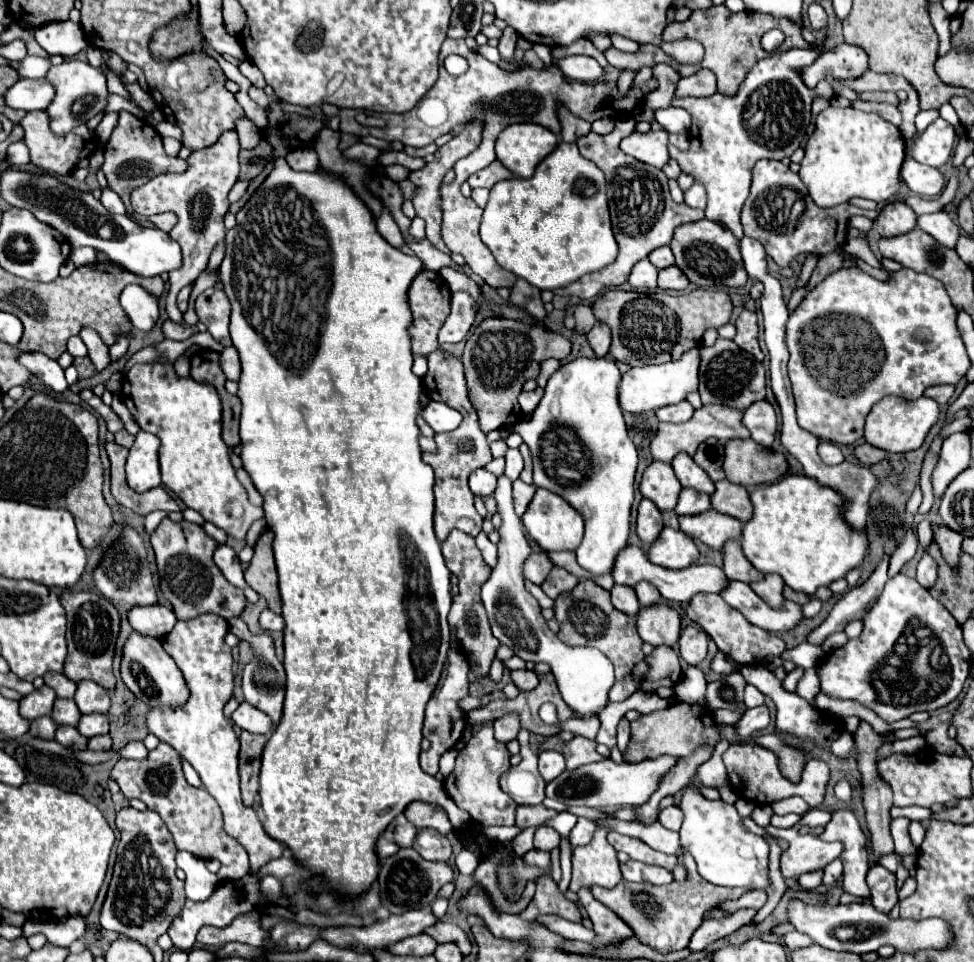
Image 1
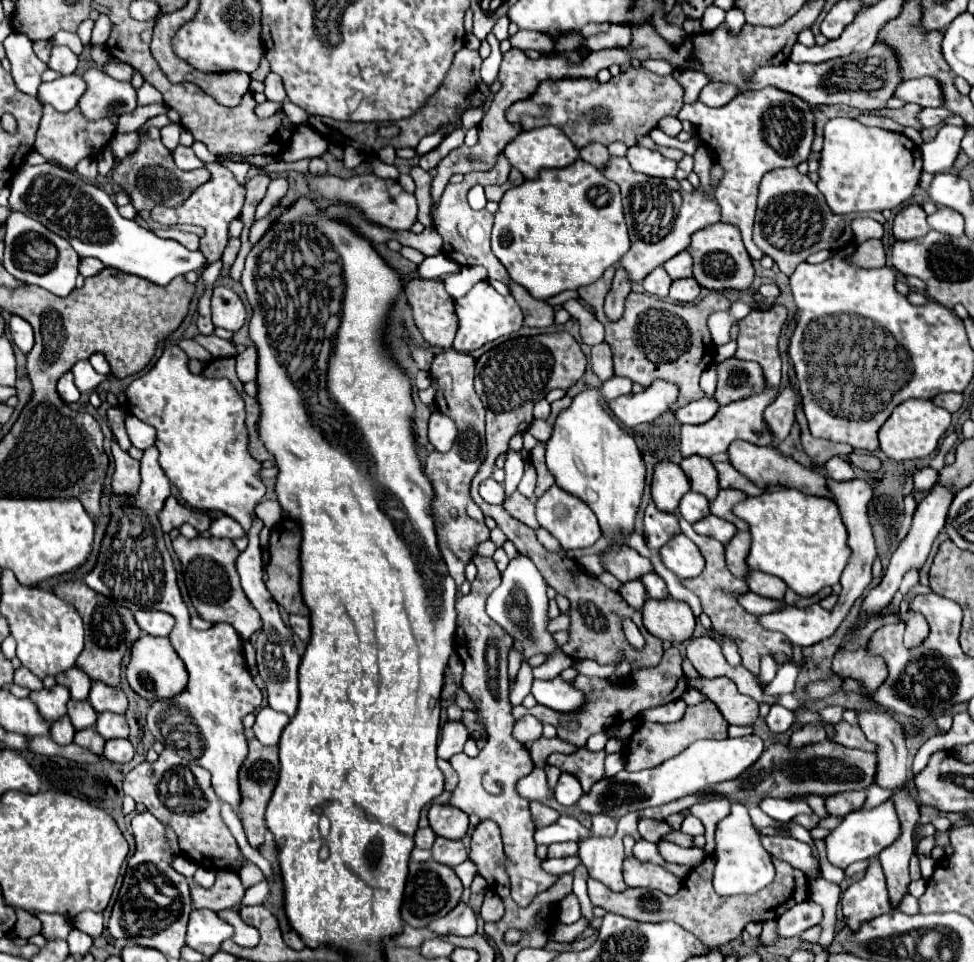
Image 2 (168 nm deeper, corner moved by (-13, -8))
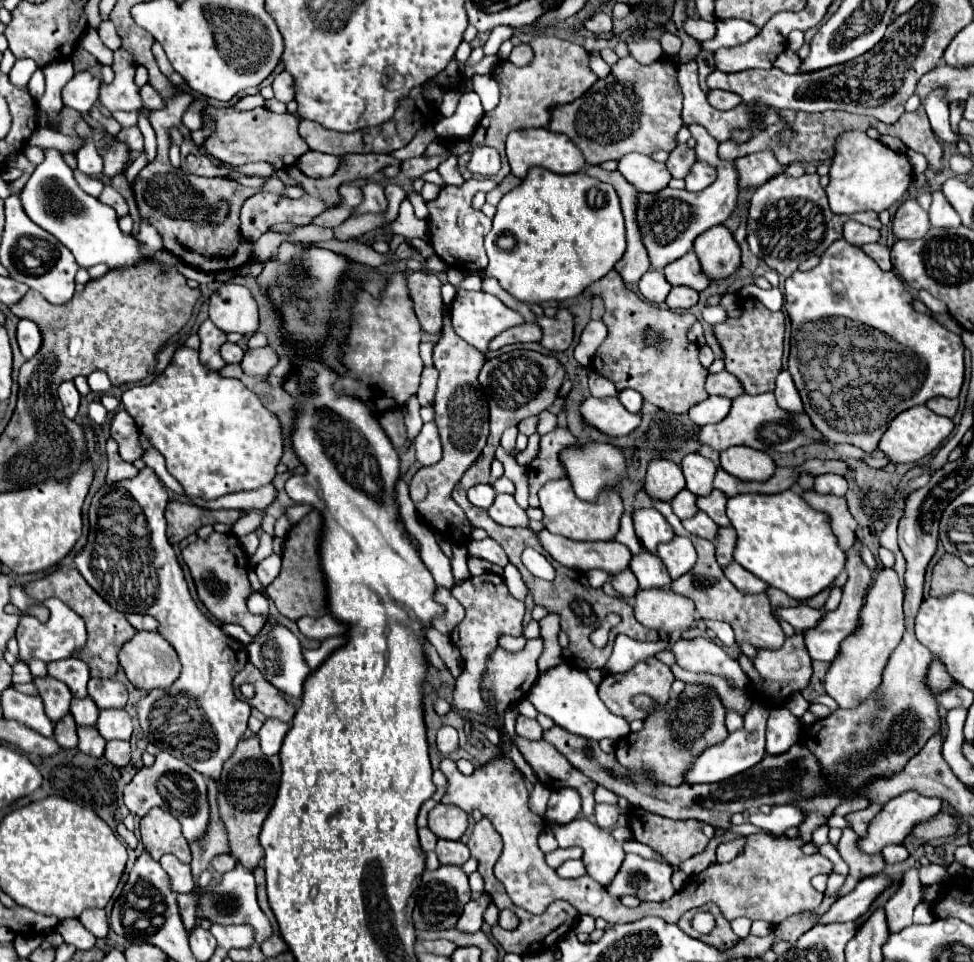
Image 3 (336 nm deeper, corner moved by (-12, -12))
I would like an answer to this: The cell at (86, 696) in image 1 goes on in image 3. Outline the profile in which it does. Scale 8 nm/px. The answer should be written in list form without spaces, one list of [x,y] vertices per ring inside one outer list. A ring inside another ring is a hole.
[[[91,678],[89,680],[89,696],[95,700],[99,710],[125,708],[125,704],[127,704],[127,688],[115,678],[109,678],[109,680]]]

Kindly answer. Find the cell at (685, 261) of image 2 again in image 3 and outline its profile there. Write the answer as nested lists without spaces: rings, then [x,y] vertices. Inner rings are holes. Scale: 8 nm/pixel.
[[[687,252],[681,256],[681,260],[675,260],[673,264],[667,264],[663,268],[663,274],[671,286],[689,286],[697,292],[703,292],[711,286],[709,276],[701,272],[701,264],[697,260],[695,252]]]

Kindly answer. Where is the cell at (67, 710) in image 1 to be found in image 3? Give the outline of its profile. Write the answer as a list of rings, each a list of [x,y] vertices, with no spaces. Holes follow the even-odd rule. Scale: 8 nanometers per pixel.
[[[73,698],[71,700],[71,714],[79,726],[93,726],[99,716],[99,708],[93,704],[93,700],[87,698]]]

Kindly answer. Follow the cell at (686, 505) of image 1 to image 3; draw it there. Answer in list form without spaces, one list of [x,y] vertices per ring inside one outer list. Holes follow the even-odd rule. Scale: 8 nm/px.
[[[685,488],[685,490],[681,490],[673,500],[671,500],[671,508],[673,508],[673,512],[681,518],[681,520],[685,520],[685,518],[691,518],[693,514],[697,514],[697,504],[695,504],[695,496]]]

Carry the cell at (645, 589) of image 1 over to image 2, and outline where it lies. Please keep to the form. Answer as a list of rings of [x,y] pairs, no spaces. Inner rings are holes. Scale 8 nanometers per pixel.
[[[650,572],[650,574],[642,576],[642,584],[646,586],[646,592],[648,592],[650,598],[654,598],[654,600],[666,600],[666,598],[670,598],[666,582],[658,574]]]

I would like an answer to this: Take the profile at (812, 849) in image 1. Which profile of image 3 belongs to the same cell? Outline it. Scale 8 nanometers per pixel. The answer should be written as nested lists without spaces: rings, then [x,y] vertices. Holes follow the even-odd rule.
[[[909,790],[909,792],[903,792],[903,794],[895,796],[895,798],[891,798],[883,806],[883,810],[871,820],[869,830],[867,830],[867,836],[859,840],[859,848],[863,852],[867,852],[867,854],[879,854],[889,844],[903,844],[905,836],[909,836],[909,830],[917,822],[923,822],[923,820],[933,818],[939,812],[941,804],[943,804],[941,798],[937,798],[937,796],[923,796],[923,794],[915,792],[915,790]]]

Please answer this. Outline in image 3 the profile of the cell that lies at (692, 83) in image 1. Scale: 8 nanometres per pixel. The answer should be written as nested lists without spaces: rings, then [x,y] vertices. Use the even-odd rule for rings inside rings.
[[[711,90],[707,94],[707,100],[711,106],[715,106],[717,110],[733,110],[735,106],[739,106],[743,100],[741,96],[733,94],[733,92],[725,92],[725,90]]]

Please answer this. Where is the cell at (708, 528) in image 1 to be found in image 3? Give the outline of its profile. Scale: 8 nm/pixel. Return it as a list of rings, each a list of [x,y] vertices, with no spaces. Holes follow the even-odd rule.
[[[697,512],[693,518],[687,518],[683,522],[683,526],[695,534],[695,536],[701,536],[701,538],[707,538],[707,540],[715,540],[717,536],[717,524],[705,514],[705,512]]]

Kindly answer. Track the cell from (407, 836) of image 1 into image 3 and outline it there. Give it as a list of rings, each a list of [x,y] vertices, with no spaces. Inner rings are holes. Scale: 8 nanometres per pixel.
[[[419,828],[419,840],[421,840],[421,848],[425,852],[431,852],[435,850],[435,842],[437,842],[437,836],[429,830],[429,828]]]

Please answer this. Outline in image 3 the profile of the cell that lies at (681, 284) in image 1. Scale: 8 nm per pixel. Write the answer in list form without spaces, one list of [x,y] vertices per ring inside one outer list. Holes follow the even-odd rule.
[[[673,286],[667,296],[667,306],[673,310],[687,310],[695,306],[699,300],[699,292],[687,286]]]

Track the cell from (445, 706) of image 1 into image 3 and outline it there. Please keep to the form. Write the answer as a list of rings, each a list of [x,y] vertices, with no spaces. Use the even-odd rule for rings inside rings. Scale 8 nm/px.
[[[435,770],[435,772],[433,772],[433,784],[435,784],[435,788],[437,788],[435,794],[433,794],[433,800],[439,802],[439,800],[443,798],[445,790],[447,790],[447,780],[445,780],[445,776],[443,776],[441,770]]]

